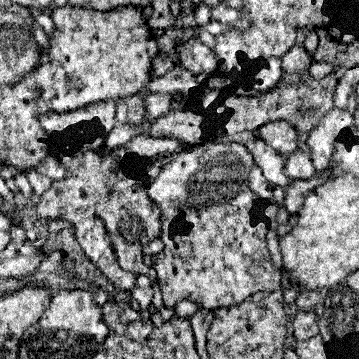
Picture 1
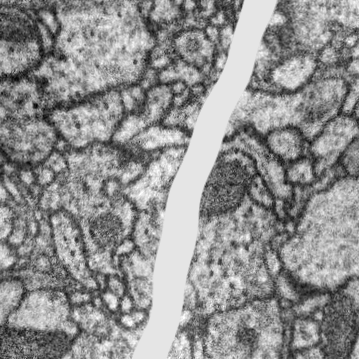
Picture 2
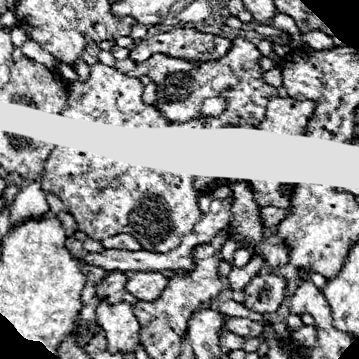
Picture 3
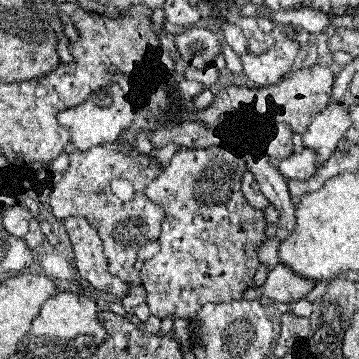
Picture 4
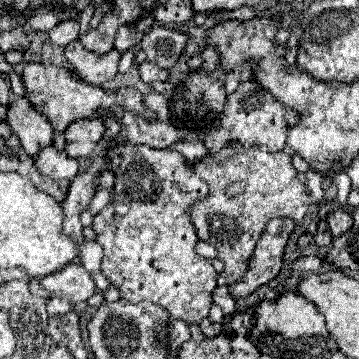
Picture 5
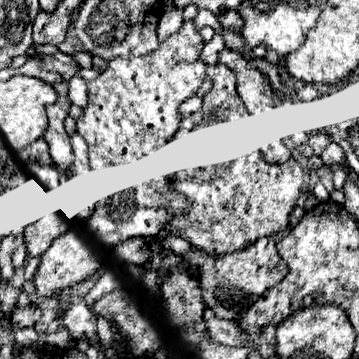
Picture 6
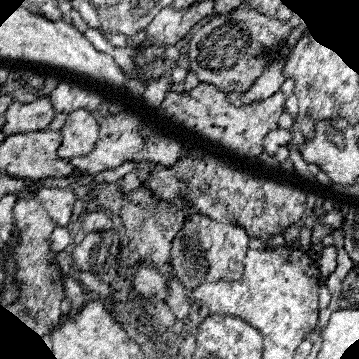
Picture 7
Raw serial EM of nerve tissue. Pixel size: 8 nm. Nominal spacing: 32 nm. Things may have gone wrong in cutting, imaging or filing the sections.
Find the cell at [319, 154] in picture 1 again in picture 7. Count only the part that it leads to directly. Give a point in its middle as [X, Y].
[37, 116]

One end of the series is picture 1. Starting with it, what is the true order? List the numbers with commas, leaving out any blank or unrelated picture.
1, 2, 3, 4, 5, 6, 7

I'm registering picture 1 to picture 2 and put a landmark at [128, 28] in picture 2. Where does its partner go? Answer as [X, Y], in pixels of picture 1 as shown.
[128, 36]

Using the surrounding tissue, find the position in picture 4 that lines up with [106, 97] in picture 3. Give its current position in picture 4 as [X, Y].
[175, 283]

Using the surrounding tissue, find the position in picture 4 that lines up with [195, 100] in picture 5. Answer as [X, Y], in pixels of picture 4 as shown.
[163, 100]

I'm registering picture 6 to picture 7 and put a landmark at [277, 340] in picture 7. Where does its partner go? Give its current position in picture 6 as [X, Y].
[352, 300]

